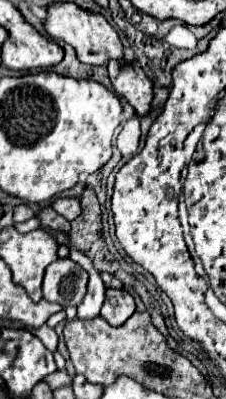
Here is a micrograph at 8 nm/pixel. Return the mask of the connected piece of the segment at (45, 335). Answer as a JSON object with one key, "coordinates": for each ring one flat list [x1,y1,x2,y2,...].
{"coordinates":[[43,325,39,329,31,329,31,333,35,333,45,343,47,349,57,351,57,333,55,333,55,329,51,329,49,325]]}

